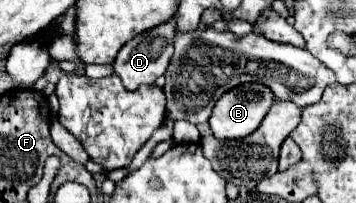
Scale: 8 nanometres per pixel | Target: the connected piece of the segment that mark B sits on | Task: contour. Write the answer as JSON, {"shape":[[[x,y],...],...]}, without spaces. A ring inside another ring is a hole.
{"shape":[[[245,83],[235,89],[229,89],[215,103],[213,113],[209,117],[209,127],[217,139],[243,139],[243,137],[251,135],[257,129],[257,125],[261,125],[261,121],[269,113],[269,107],[273,105],[273,101],[275,101],[273,91],[261,83]]]}

